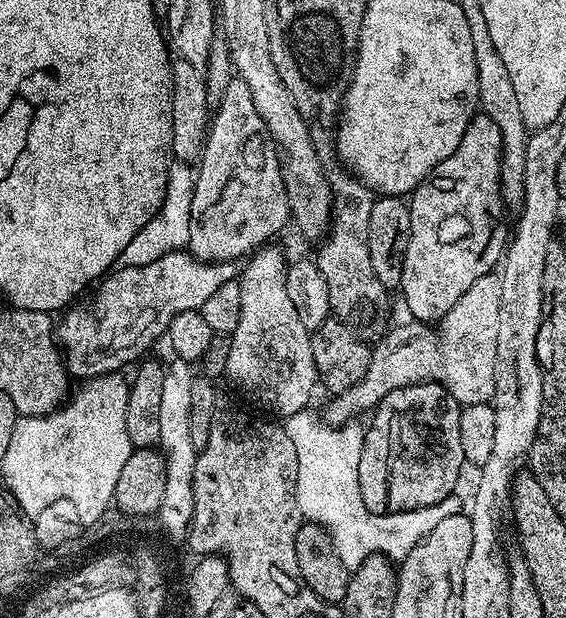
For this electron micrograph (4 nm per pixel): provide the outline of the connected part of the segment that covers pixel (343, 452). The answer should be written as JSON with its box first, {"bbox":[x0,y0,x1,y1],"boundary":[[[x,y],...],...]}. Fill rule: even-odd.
{"bbox":[282,410,445,570],"boundary":[[[312,410],[296,412],[282,424],[298,453],[296,497],[301,517],[328,532],[338,556],[349,570],[356,569],[367,556],[387,556],[393,562],[404,560],[408,552],[418,546],[420,537],[428,536],[430,530],[442,522],[445,509],[435,504],[412,512],[387,512],[381,516],[366,510],[358,486],[358,462],[365,429],[359,428],[356,422],[333,426],[317,413],[316,416]]]}

